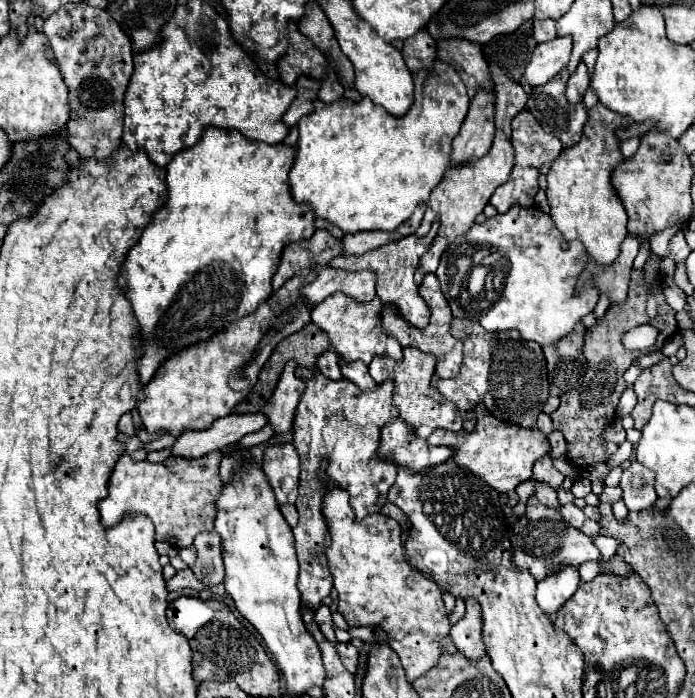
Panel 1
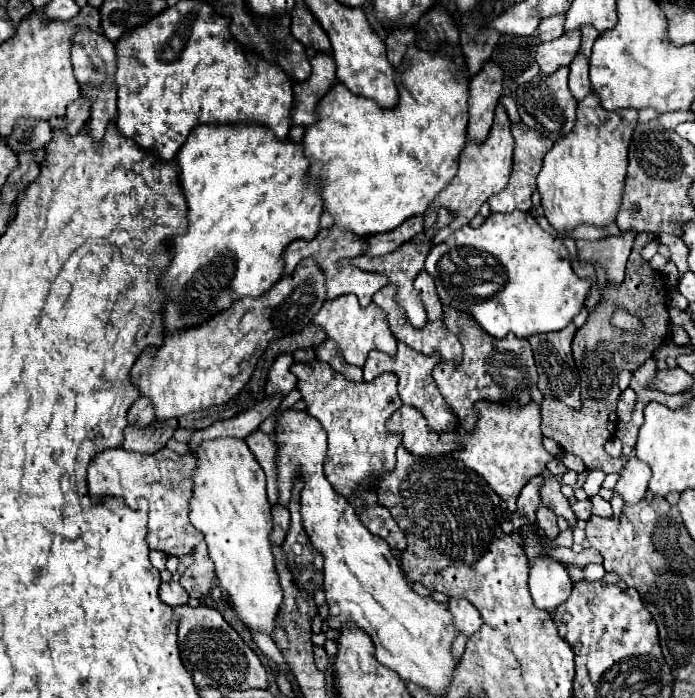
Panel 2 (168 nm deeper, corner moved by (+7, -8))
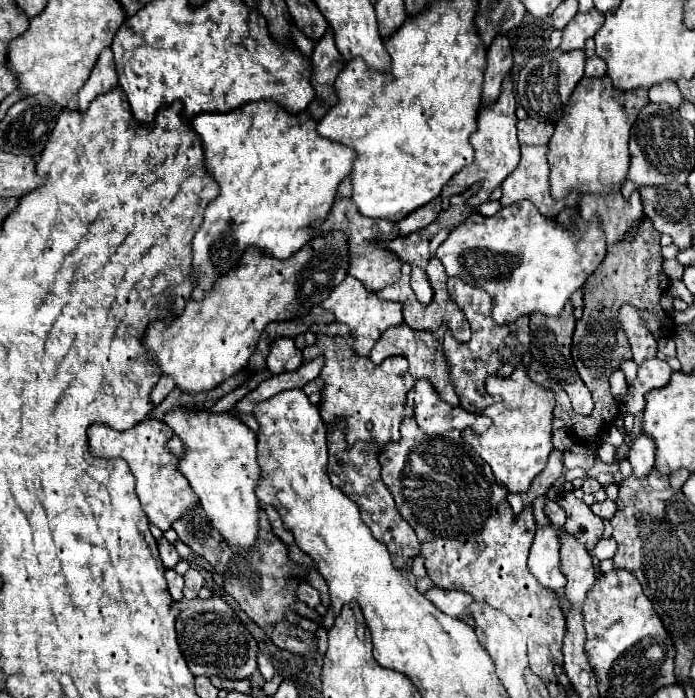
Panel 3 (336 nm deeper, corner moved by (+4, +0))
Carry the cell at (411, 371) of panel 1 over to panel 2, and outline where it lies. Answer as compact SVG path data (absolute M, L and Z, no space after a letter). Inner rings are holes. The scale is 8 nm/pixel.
M398 343L398 351L396 355L386 355L382 351L372 351L368 355L368 361L364 365L364 379L366 381L372 381L374 377L386 373L386 371L392 371L398 375L398 391L400 391L400 399L404 405L414 405L416 409L420 409L424 413L424 417L428 419L428 427L432 431L454 431L458 427L458 419L456 415L452 413L450 405L444 401L444 397L440 395L438 387L436 387L436 381L432 379L432 369L434 365L440 361L440 353L434 353L434 355L422 355L418 351L414 351L412 347L404 345L404 343Z

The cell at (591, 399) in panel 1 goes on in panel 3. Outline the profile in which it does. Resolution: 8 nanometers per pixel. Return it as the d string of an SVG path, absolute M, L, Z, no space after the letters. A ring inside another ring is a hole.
M643 219L641 225L637 227L635 235L629 237L627 241L621 241L613 247L607 247L607 255L603 259L603 263L597 267L597 271L587 279L585 283L585 305L583 305L583 317L577 321L575 333L573 333L573 361L575 367L583 379L583 383L589 387L589 391L593 393L593 401L595 401L595 409L591 415L581 417L571 409L569 397L567 393L553 385L553 381L543 365L537 361L531 363L529 367L530 378L539 385L551 389L555 393L557 405L553 409L553 417L563 419L567 429L575 433L577 439L581 439L583 443L595 443L601 439L603 427L609 421L617 419L621 413L621 405L619 401L611 395L611 387L609 387L609 375L613 371L619 369L619 365L625 359L631 359L631 345L627 343L627 337L621 333L619 323L617 323L617 309L623 303L631 303L641 311L643 323L647 325L647 329L653 333L655 339L661 337L673 337L675 333L675 321L673 317L663 311L663 307L659 305L659 299L663 295L663 291L669 289L669 277L663 273L663 257L661 257L661 245L659 245L659 233L655 231L651 219Z

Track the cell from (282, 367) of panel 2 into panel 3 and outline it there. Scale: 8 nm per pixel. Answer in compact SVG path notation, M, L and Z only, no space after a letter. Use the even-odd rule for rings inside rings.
M275 339L267 357L267 369L271 371L271 375L295 371L301 367L301 363L301 351L295 347L293 339Z

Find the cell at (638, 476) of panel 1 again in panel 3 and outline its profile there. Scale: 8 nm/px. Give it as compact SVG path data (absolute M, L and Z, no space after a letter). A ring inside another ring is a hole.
M645 433L639 435L639 437L633 441L627 459L629 459L629 463L631 463L633 475L635 475L637 479L643 479L643 477L649 475L651 469L653 469L653 463L655 463L655 443L653 443Z

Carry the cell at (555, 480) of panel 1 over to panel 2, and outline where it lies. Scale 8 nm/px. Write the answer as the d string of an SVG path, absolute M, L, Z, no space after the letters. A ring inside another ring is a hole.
M546 479L546 481L544 481L544 487L542 487L542 491L540 491L540 495L542 495L542 503L544 503L554 515L566 519L568 525L570 525L570 529L576 527L576 521L578 521L578 519L576 519L574 511L570 509L568 499L562 495L560 483L558 483L556 479Z

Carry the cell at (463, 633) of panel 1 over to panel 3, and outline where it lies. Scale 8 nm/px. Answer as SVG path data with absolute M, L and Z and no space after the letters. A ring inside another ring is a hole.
M433 587L431 591L425 593L427 599L431 599L433 605L437 605L443 613L453 615L453 617L463 617L463 615L471 615L469 607L475 601L469 593L465 591L447 591L447 589L439 589Z

